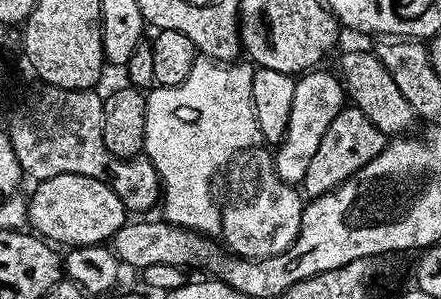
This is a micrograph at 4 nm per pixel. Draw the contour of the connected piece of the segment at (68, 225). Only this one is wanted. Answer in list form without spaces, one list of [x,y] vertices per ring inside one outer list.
[[[65,174],[41,179],[35,186],[38,187],[28,194],[26,207],[29,229],[39,238],[59,247],[109,243],[116,231],[128,220],[128,211],[120,196],[116,196],[108,184],[95,178]]]

